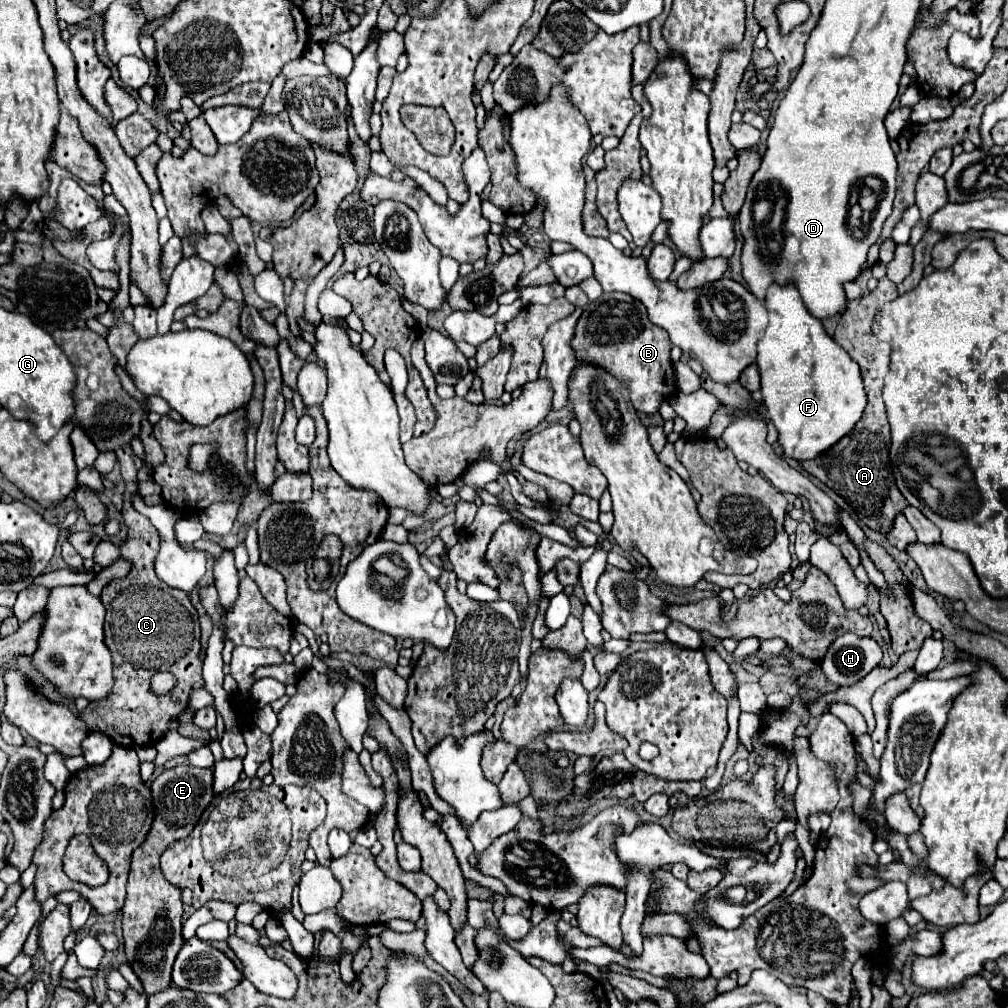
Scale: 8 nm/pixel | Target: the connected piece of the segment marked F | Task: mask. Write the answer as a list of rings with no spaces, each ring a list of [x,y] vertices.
[[[771,284],[765,308],[769,310],[769,326],[761,344],[757,344],[763,404],[779,432],[777,442],[783,448],[783,456],[797,462],[815,460],[861,420],[867,406],[863,378],[855,360],[833,342],[821,320],[809,316],[791,284]]]

